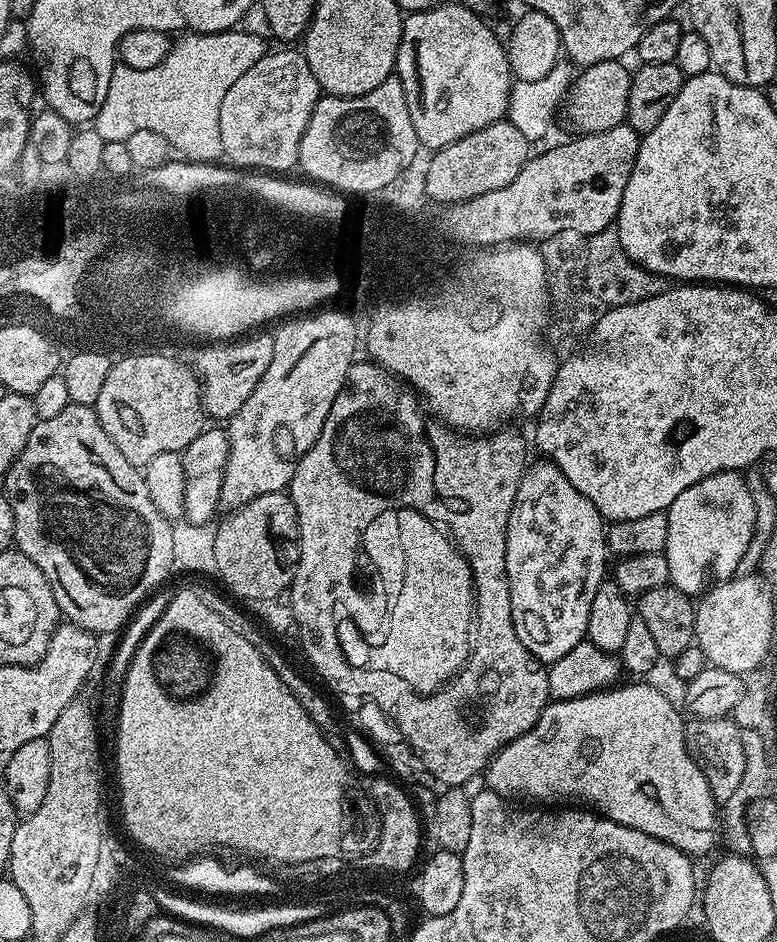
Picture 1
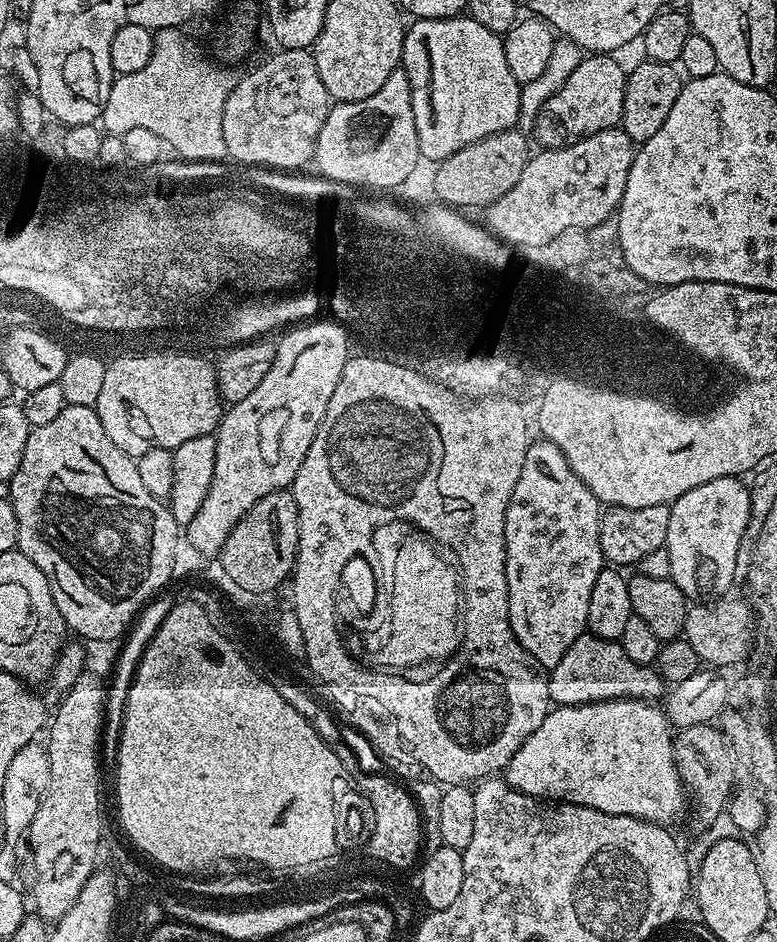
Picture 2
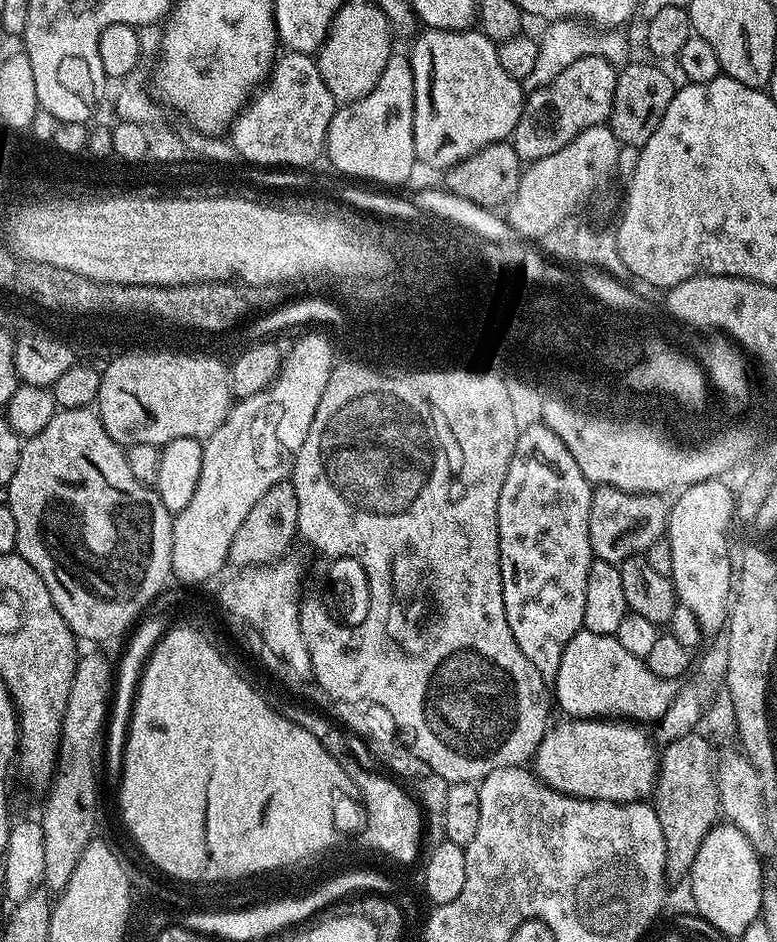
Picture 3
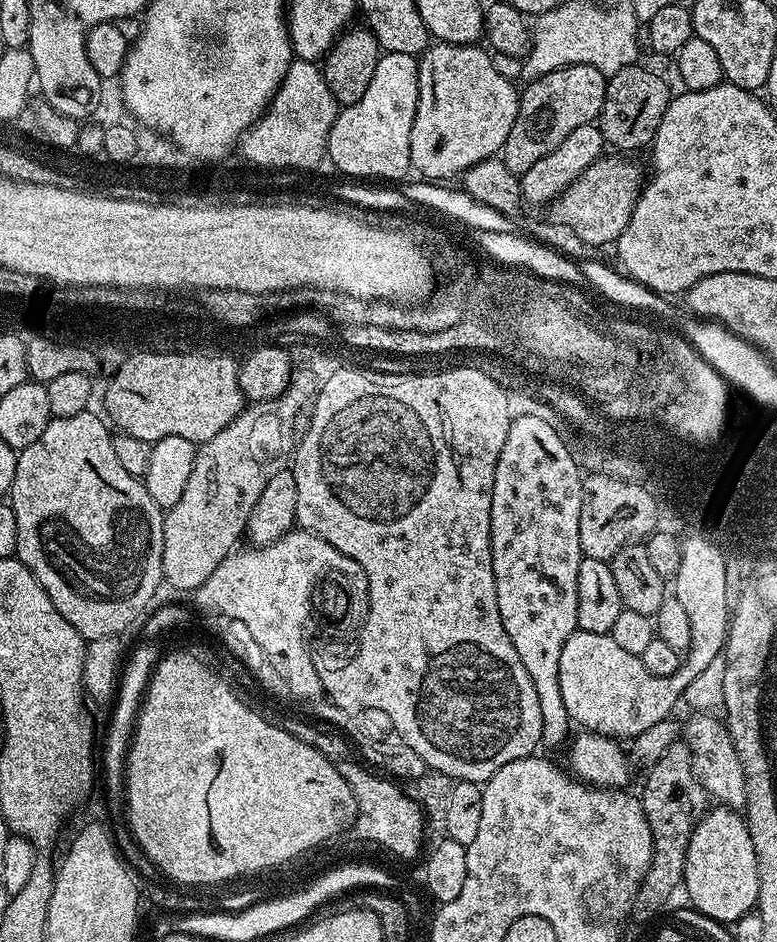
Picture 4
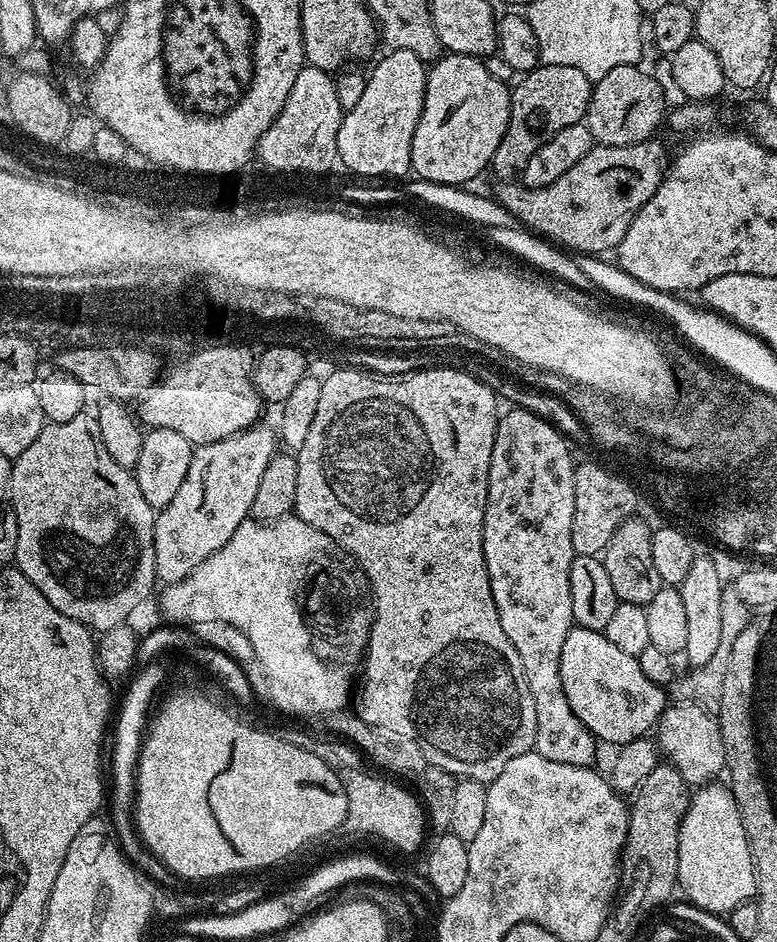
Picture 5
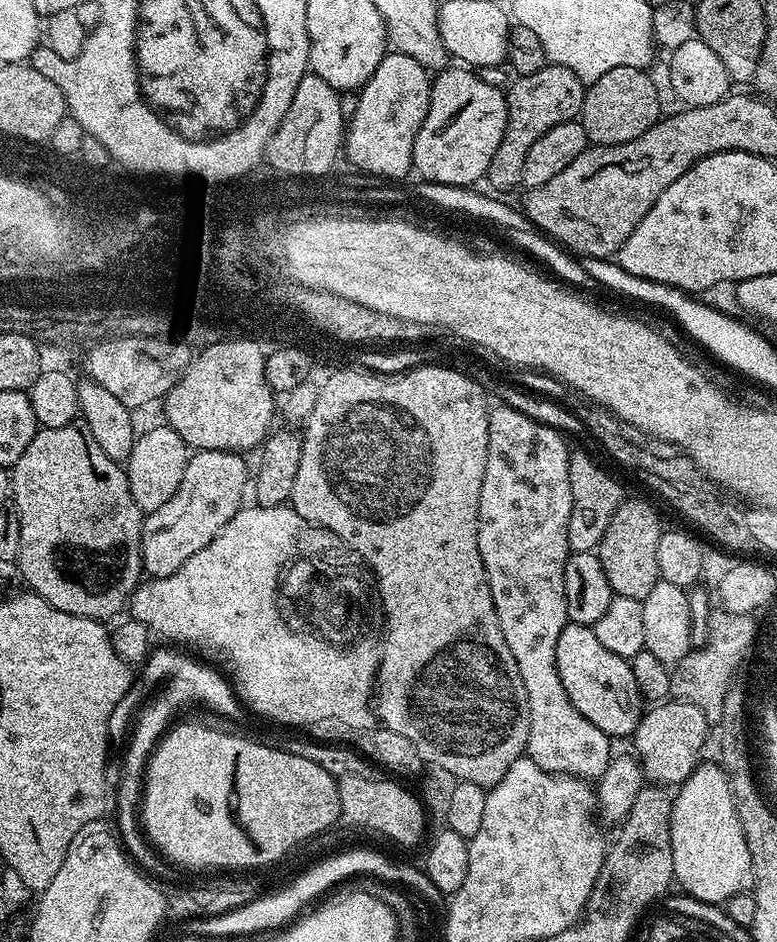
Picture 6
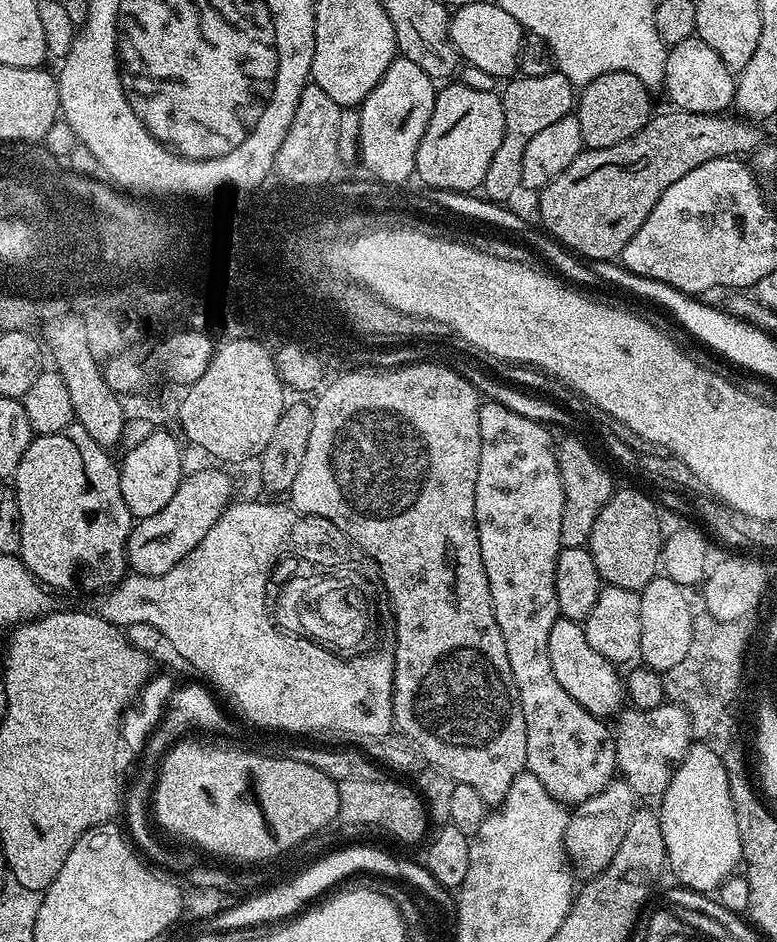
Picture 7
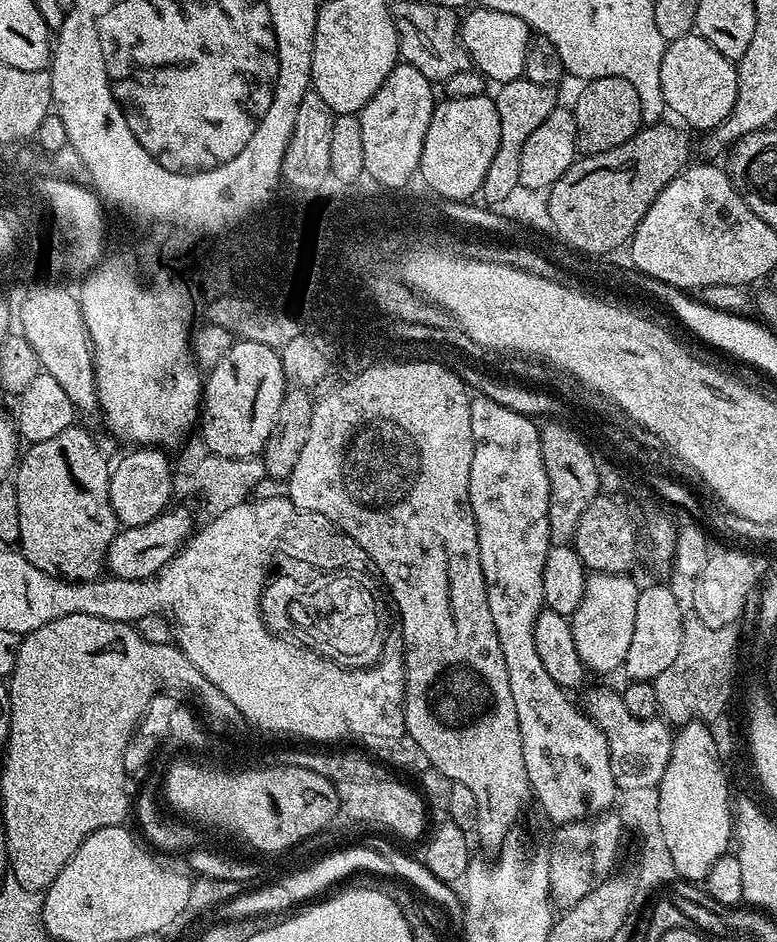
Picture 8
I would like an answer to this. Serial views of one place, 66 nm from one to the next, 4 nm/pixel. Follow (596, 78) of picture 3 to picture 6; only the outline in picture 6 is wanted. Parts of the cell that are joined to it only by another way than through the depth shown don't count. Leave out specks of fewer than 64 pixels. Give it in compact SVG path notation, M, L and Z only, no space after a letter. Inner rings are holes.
M551 62L542 70L516 76L509 83L506 89L506 130L502 134L502 142L498 142L498 150L494 150L494 158L490 158L486 177L486 184L493 188L493 193L506 194L502 192L521 187L522 165L526 162L526 154L530 154L530 146L534 146L534 142L538 142L538 138L542 138L546 130L579 117L584 105L585 87L574 70Z

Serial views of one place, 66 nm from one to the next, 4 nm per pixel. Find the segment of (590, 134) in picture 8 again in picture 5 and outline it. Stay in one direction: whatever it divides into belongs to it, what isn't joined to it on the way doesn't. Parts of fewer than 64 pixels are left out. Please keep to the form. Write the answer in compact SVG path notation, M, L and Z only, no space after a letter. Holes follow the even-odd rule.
M640 64L614 66L614 70L610 70L610 74L602 74L602 78L593 83L586 123L596 144L605 144L606 146L637 144L643 140L653 139L657 135L656 127L665 123L664 88L650 73L643 72L642 69Z

